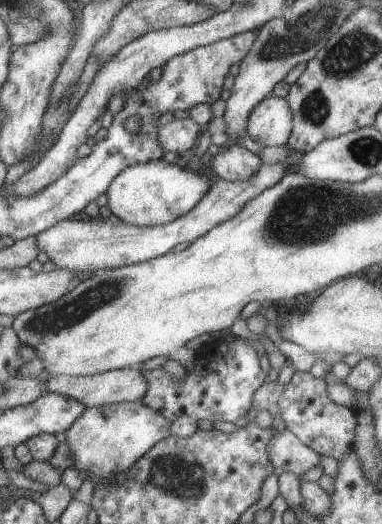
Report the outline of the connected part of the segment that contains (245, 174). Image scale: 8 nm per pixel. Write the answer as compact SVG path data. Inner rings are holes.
M237 144L231 148L218 147L213 149L211 169L220 179L229 182L246 181L260 171L261 159Z

